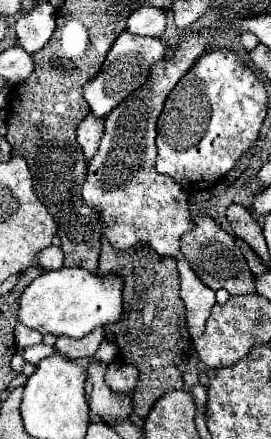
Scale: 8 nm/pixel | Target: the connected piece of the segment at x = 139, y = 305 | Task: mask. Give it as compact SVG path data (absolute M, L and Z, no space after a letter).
M102 237L98 273L116 273L124 279L124 315L120 323L108 325L114 333L114 341L120 347L120 359L138 367L138 387L134 389L134 413L146 419L154 403L172 389L184 389L182 373L174 365L174 359L184 355L190 335L186 329L186 305L180 297L180 275L176 259L156 255L156 251L136 245L120 251Z

